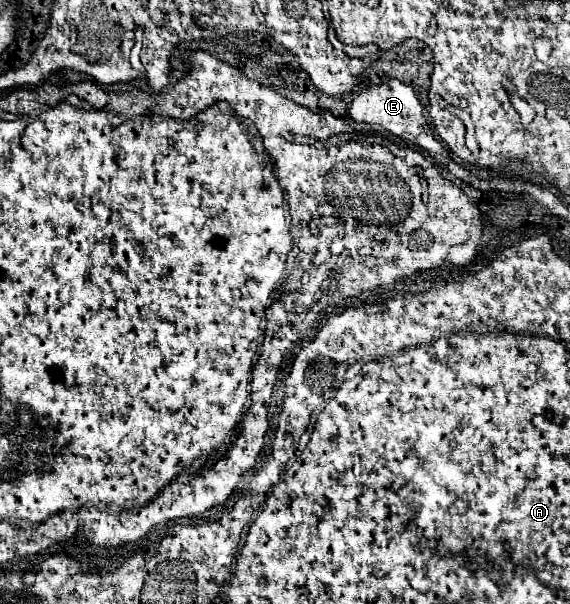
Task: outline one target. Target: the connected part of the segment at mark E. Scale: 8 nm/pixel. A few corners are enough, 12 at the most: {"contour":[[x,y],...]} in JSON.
{"contour":[[363,86],[349,108],[437,162],[447,148],[433,136],[411,86]]}

